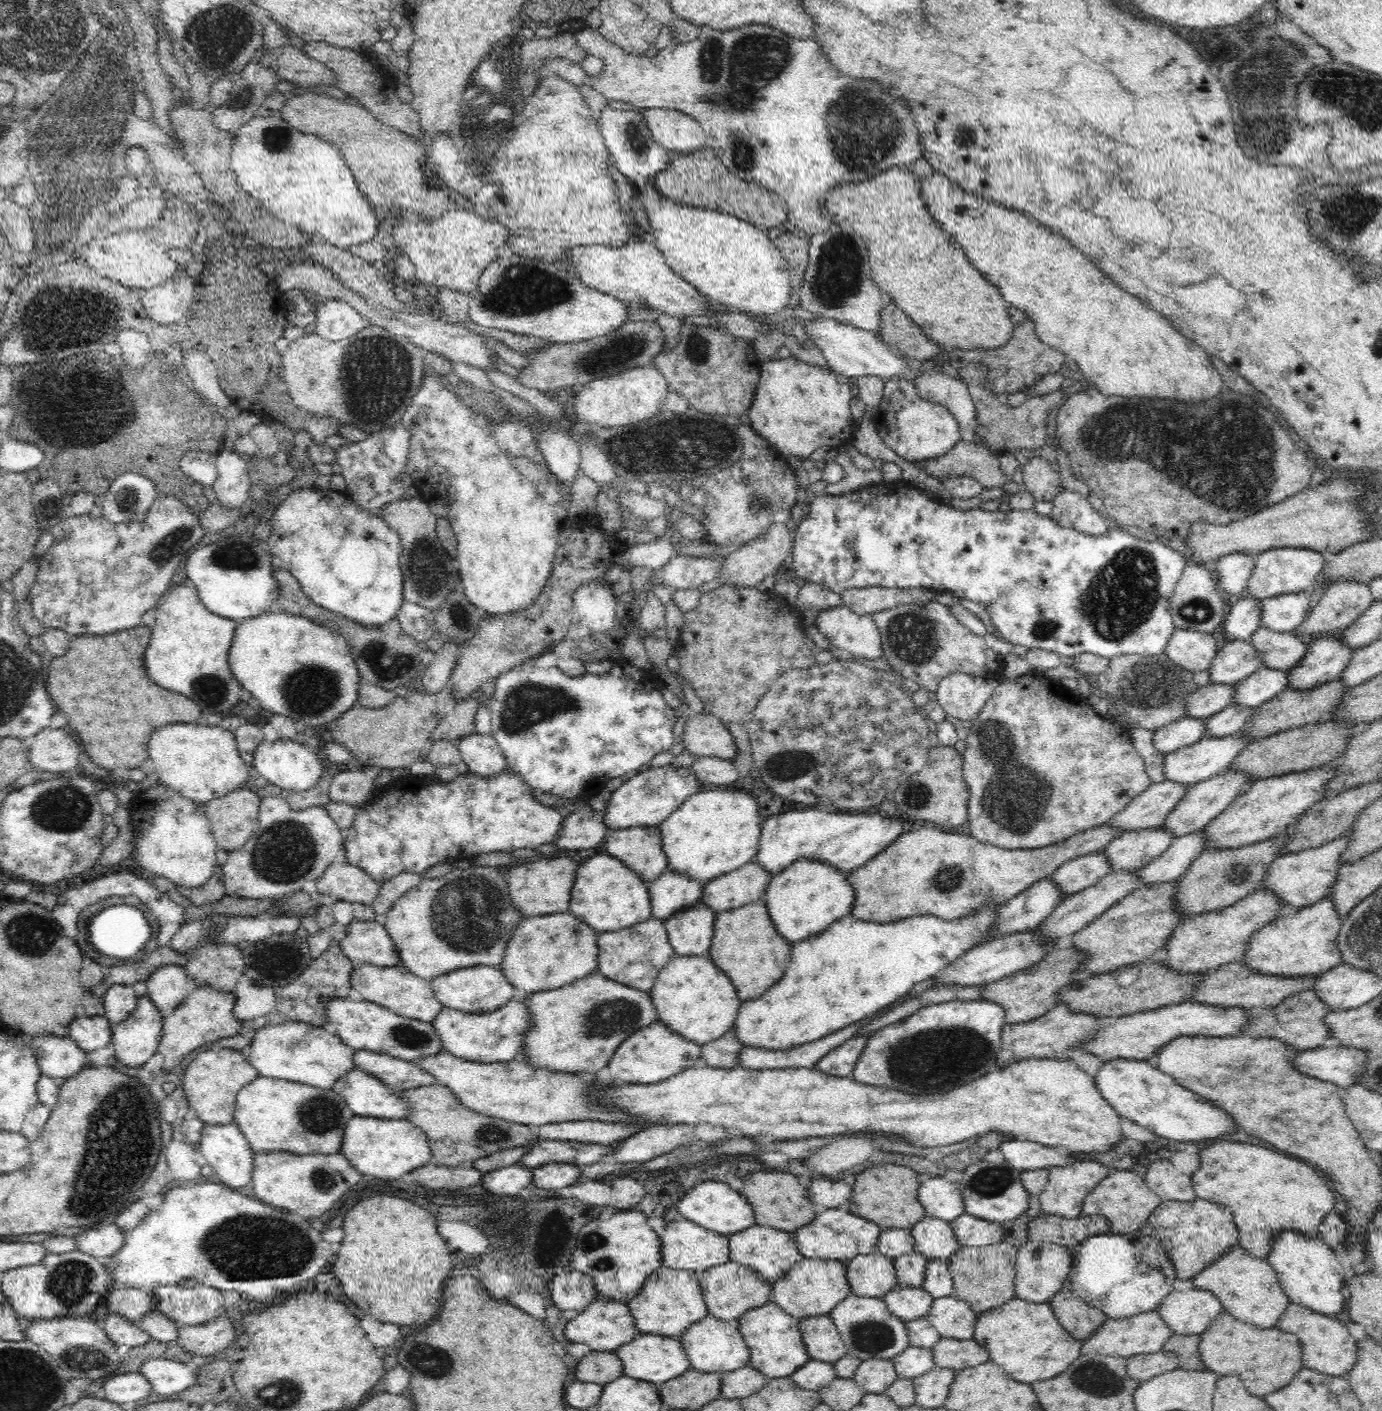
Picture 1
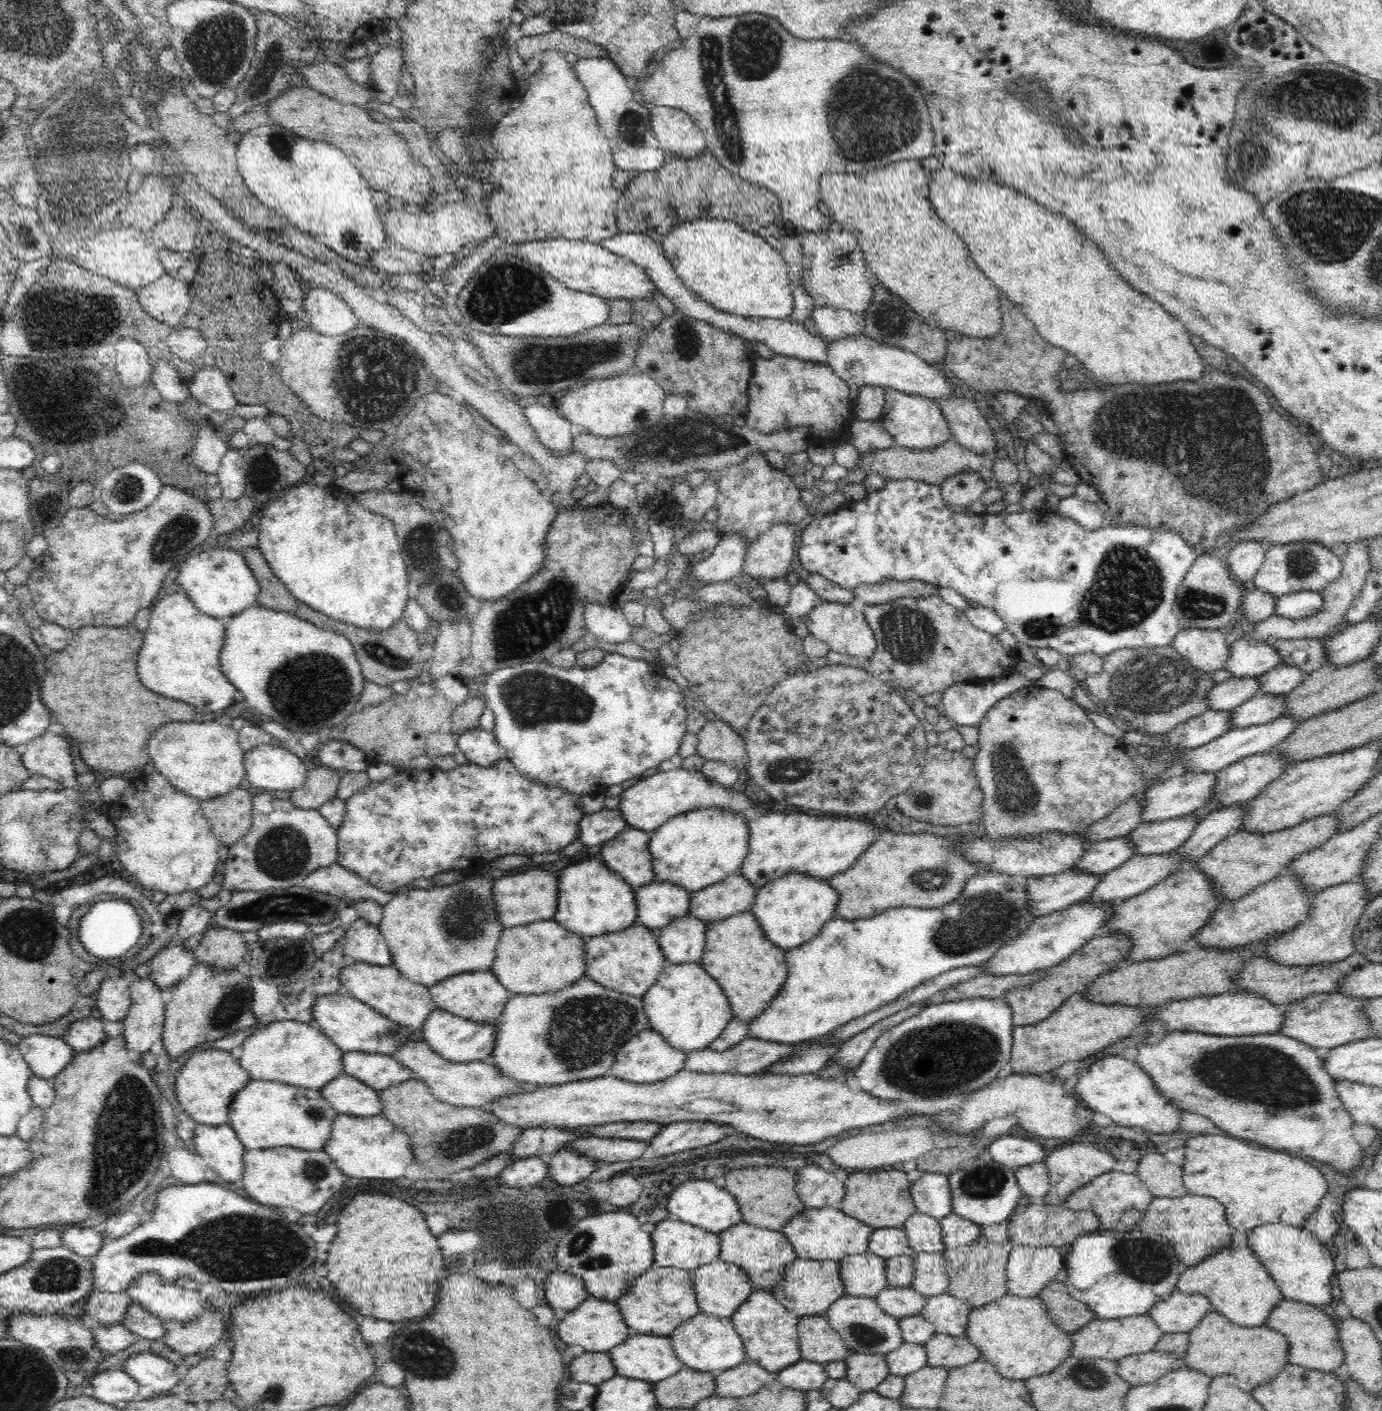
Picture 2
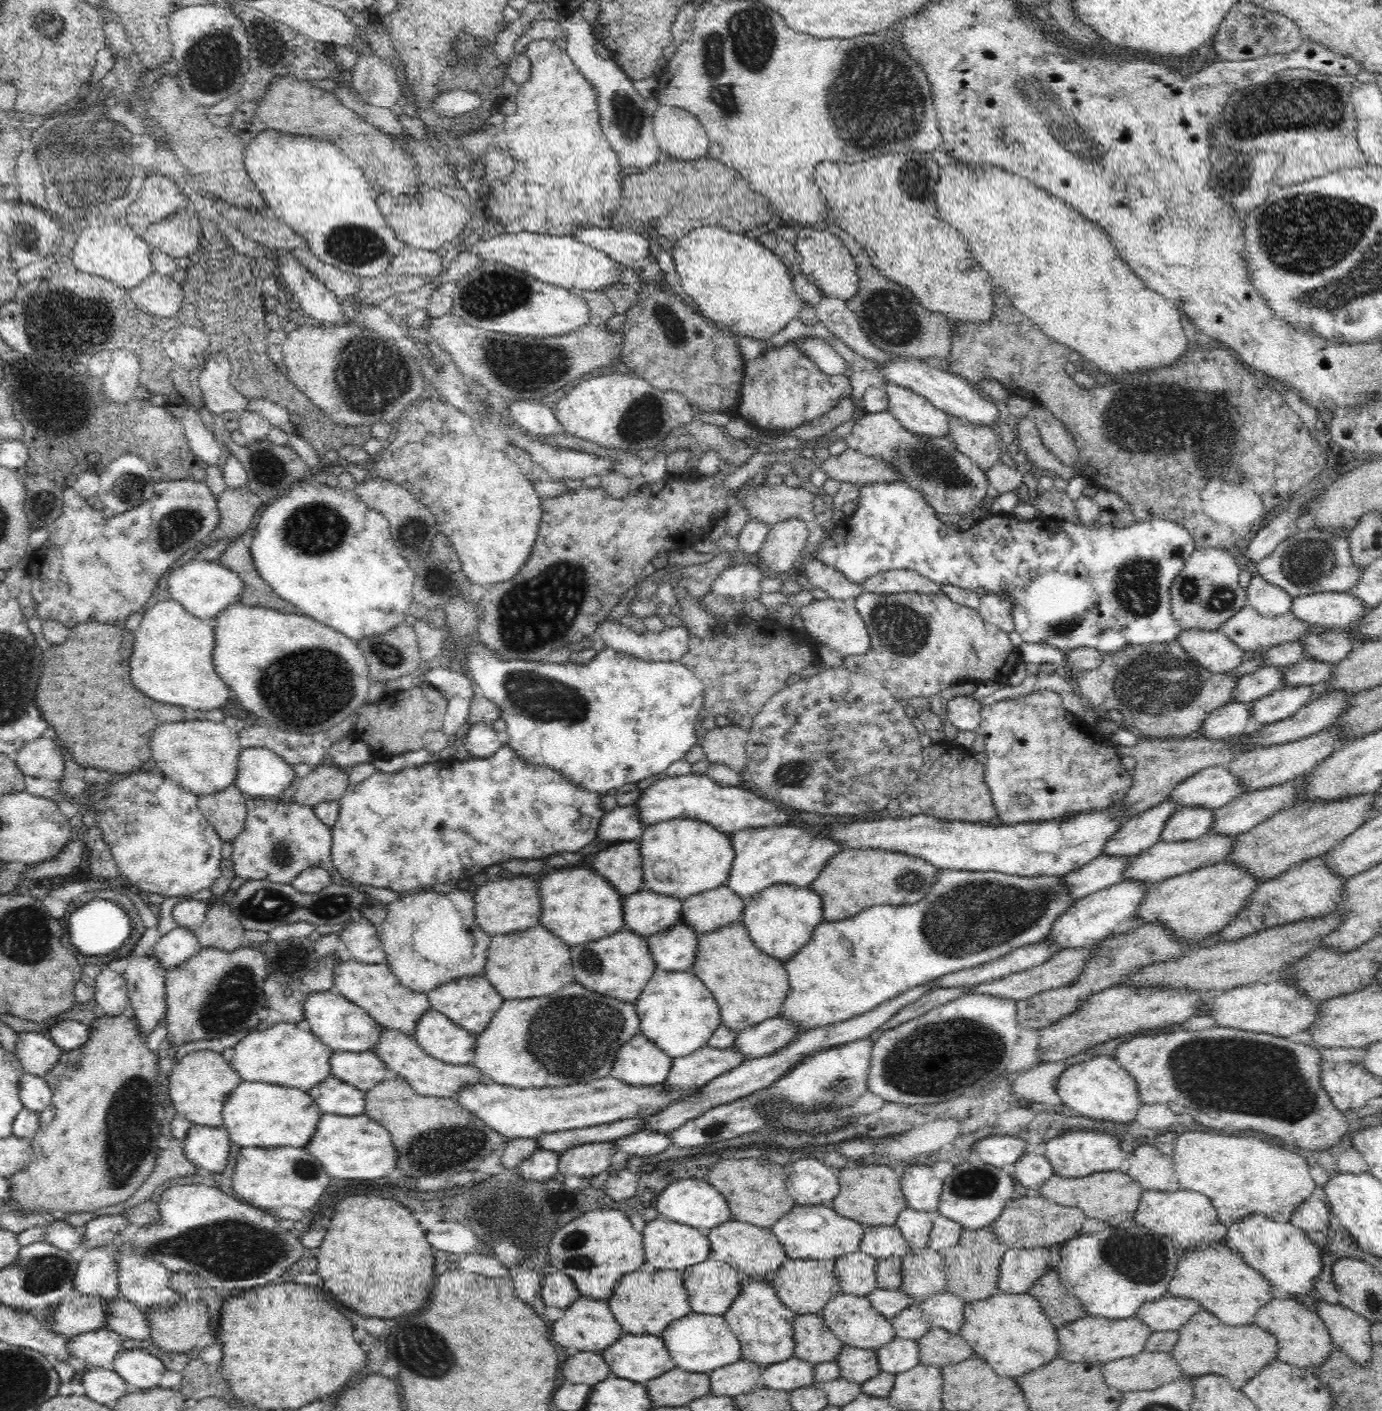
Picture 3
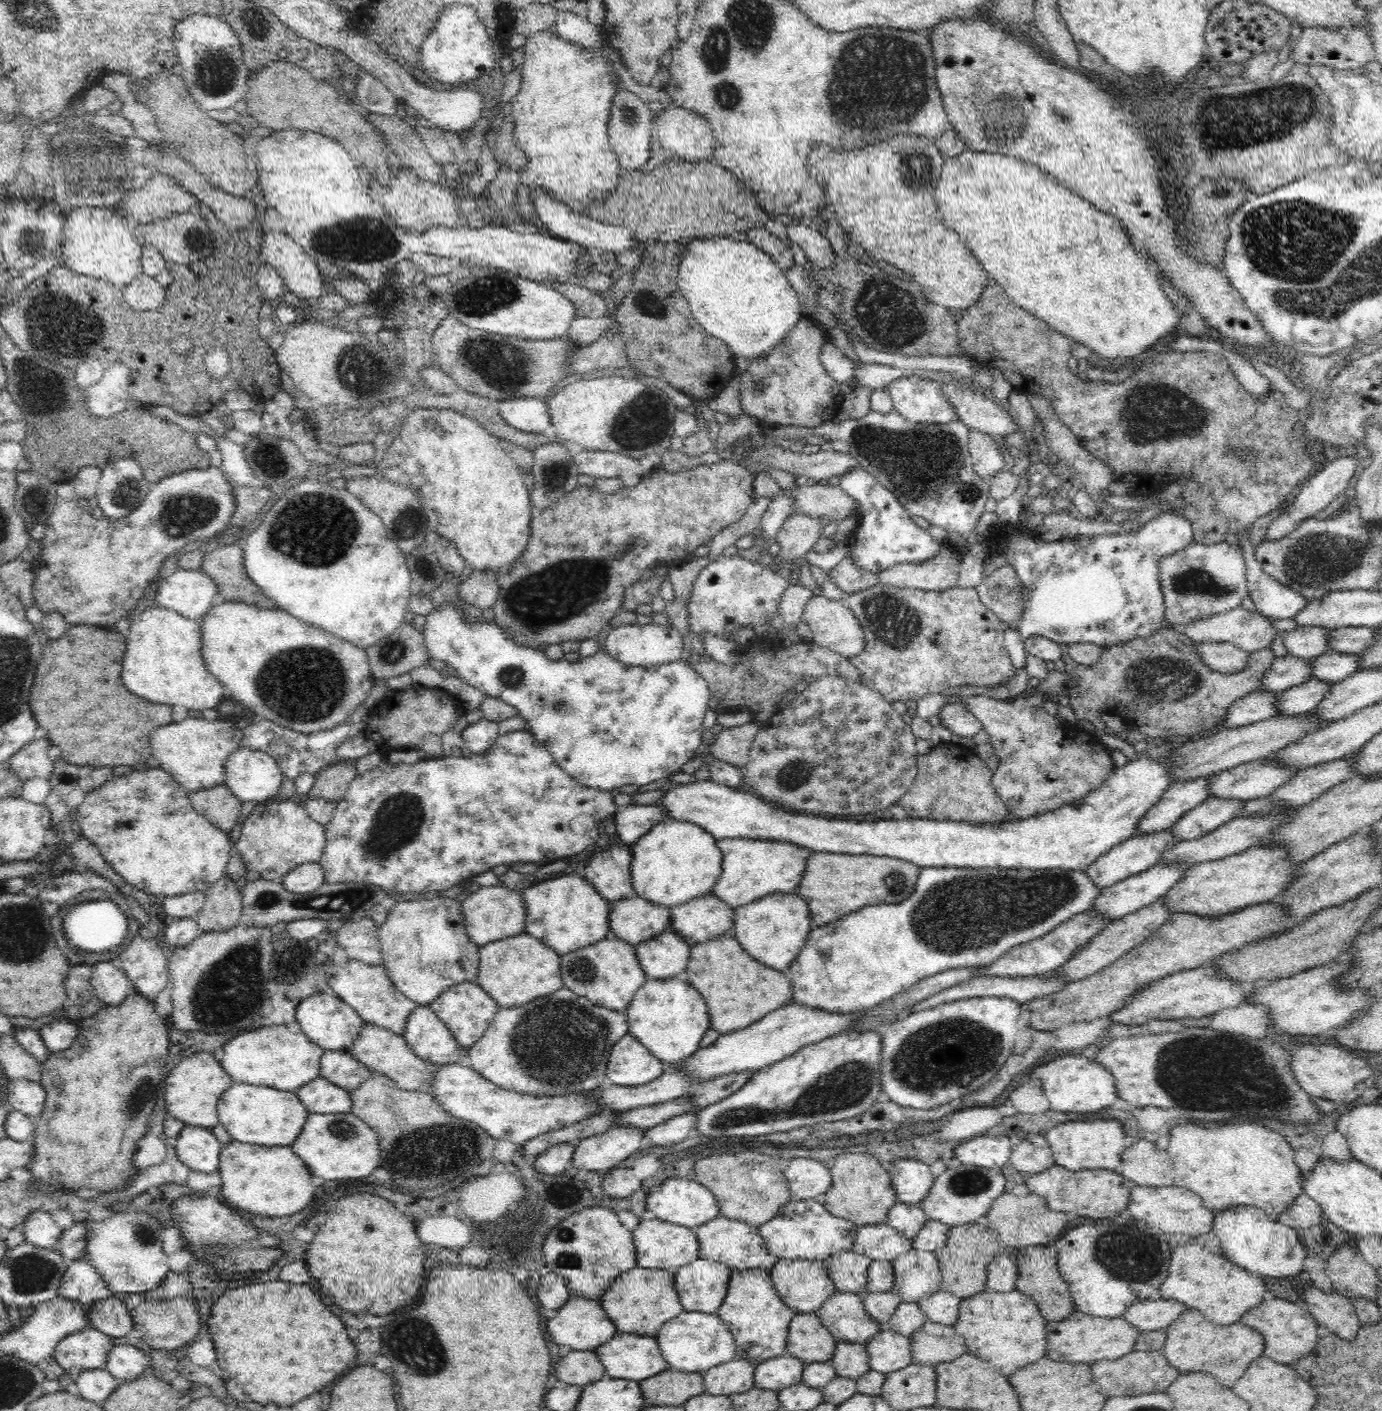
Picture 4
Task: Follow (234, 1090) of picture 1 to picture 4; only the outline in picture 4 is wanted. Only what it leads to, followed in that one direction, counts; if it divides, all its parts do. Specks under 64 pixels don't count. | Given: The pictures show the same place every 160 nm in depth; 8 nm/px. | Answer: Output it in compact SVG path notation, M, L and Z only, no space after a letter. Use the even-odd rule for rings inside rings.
M200 1052L180 1060L166 1076L164 1100L166 1110L174 1119L185 1125L191 1125L212 1130L219 1124L217 1104L220 1096L235 1084L232 1077L222 1068L214 1053Z

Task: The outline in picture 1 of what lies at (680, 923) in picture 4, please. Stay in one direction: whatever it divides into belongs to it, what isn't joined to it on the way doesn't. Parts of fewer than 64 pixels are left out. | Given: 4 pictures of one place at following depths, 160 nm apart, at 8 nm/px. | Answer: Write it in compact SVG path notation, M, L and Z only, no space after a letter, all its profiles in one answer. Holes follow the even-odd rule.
M753 860L704 883L700 903L718 914L761 901L772 877Z

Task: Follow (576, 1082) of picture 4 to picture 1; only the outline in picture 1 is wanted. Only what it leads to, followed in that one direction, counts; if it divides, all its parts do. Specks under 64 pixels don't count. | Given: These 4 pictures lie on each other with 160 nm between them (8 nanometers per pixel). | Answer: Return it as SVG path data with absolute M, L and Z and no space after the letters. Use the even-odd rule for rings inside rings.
M599 972L551 991L529 993L527 1003L531 1027L519 1060L552 1072L593 1076L607 1066L620 1043L659 1020L649 992L620 984Z

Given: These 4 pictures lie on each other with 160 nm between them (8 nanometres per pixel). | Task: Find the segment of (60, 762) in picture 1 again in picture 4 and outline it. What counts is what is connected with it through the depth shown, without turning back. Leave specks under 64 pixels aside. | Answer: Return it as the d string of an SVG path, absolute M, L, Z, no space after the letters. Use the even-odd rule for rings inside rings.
M34 740L32 744L24 746L9 758L12 773L26 781L30 778L49 778L54 772L54 762L48 758L50 744L46 740Z

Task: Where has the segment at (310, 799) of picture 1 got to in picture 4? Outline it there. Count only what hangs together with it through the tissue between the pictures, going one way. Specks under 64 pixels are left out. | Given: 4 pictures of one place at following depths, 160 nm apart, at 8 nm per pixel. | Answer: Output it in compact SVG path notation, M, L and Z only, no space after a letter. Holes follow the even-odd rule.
M340 760L327 767L322 773L315 776L315 782L308 798L321 798L334 801L344 796L349 784L357 778L357 769L354 761Z

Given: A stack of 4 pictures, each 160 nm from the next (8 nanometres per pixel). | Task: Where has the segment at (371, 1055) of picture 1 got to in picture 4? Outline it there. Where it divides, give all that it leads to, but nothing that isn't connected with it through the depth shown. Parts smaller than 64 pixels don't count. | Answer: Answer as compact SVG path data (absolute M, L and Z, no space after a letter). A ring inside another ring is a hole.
M346 1050L326 1051L320 1061L320 1078L348 1091L358 1088L373 1074Z

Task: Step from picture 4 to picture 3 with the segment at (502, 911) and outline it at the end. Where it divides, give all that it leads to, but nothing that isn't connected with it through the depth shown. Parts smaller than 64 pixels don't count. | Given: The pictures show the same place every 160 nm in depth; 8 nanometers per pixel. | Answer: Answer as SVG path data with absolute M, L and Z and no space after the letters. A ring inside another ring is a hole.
M530 878L498 880L498 882L482 884L480 888L474 888L473 899L476 924L492 937L528 930L528 928L539 925L542 916L538 884L534 880L530 880Z

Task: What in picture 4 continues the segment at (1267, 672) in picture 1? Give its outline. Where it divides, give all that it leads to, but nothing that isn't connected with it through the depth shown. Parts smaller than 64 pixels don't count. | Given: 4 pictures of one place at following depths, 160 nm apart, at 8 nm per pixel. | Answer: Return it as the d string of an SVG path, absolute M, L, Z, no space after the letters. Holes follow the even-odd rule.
M1332 649L1321 656L1309 660L1313 667L1313 676L1333 685L1359 671L1358 655L1342 654Z

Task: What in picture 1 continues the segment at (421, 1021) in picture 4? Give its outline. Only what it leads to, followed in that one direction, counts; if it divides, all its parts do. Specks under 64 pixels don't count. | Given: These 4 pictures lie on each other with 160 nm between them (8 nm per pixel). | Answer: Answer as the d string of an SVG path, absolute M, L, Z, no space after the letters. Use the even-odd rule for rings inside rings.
M512 997L508 1004L488 1013L462 1012L443 1006L432 1023L440 1037L443 1052L477 1063L506 1063L512 1059L519 1060L523 1055L525 1036L531 1027L531 1012L528 1010L527 998Z

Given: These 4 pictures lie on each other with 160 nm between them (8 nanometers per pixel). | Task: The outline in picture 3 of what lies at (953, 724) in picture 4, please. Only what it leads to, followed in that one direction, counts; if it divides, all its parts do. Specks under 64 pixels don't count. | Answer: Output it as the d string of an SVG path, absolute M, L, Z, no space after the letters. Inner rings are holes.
M958 696L944 703L947 719L958 730L976 732L981 723L982 705L972 696Z

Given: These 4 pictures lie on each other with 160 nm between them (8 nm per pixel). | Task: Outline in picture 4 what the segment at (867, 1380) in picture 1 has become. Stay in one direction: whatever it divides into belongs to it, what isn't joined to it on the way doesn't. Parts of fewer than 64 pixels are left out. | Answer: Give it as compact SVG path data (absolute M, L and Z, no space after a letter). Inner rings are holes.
M837 1341L831 1363L837 1376L854 1380L871 1369L865 1345L848 1341Z

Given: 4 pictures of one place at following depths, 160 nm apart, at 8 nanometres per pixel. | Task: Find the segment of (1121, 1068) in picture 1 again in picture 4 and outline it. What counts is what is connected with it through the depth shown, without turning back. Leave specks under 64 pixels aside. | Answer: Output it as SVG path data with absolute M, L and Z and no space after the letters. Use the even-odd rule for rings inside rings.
M1082 1053L1058 1057L1037 1066L1030 1072L1029 1079L1042 1082L1042 1090L1052 1112L1096 1112L1114 1104L1119 1098L1112 1073Z

